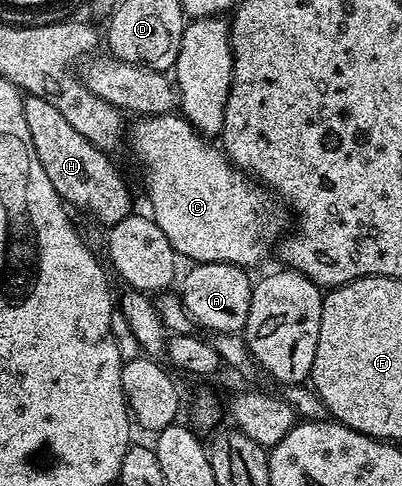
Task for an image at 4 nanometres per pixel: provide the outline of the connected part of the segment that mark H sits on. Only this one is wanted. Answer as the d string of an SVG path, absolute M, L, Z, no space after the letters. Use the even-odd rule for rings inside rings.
M28 96L23 102L23 110L37 159L41 159L45 175L49 175L49 183L53 183L55 190L72 210L80 209L96 217L103 227L116 225L121 223L121 219L132 216L131 193L118 167L107 158L110 156L104 150L89 143L81 131L73 131L65 115L45 99Z

